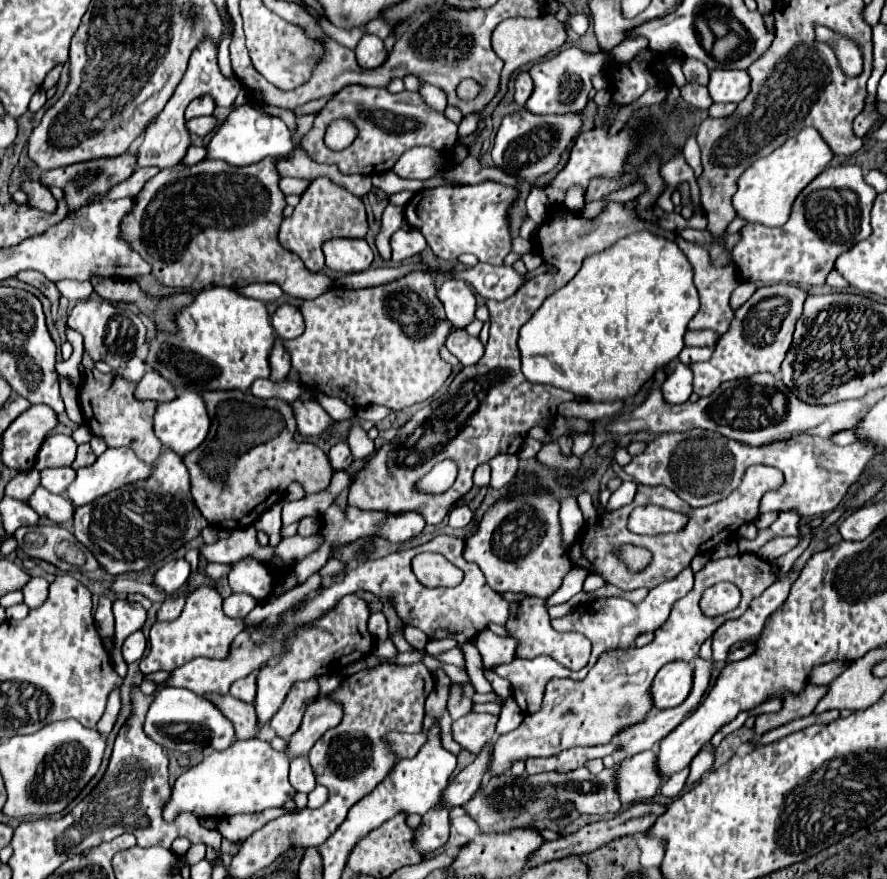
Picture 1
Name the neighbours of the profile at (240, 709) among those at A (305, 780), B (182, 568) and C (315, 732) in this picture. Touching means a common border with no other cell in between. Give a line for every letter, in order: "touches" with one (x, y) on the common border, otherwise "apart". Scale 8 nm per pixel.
A: apart
B: apart
C: apart

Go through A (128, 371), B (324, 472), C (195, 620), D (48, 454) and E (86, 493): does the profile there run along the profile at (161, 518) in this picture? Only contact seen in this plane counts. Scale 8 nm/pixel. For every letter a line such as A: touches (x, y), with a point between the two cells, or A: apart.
A: apart
B: touches (191, 492)
C: apart
D: apart
E: touches (117, 489)

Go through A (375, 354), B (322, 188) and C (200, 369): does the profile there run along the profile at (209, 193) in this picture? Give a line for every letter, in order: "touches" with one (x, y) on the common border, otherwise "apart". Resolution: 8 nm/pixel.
A: touches (318, 295)
B: touches (292, 251)
C: touches (218, 285)

